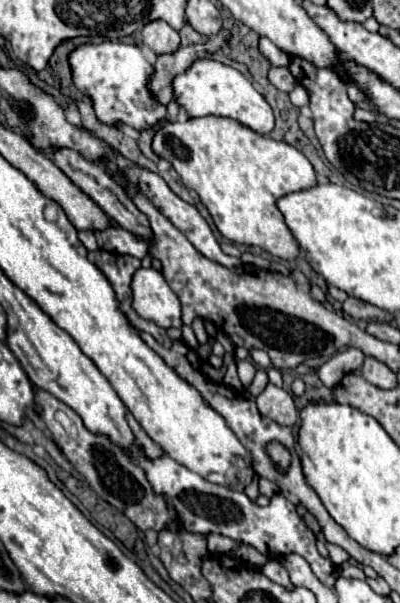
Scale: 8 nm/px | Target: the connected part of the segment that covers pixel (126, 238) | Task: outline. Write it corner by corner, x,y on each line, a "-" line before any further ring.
111,222
103,232
95,230
93,234
97,236
99,248
103,248
107,252
129,254
135,258
150,256
148,244
143,244
143,240
139,240
139,236
131,236
131,232
127,232
125,228
119,228
119,224
115,224
115,222

